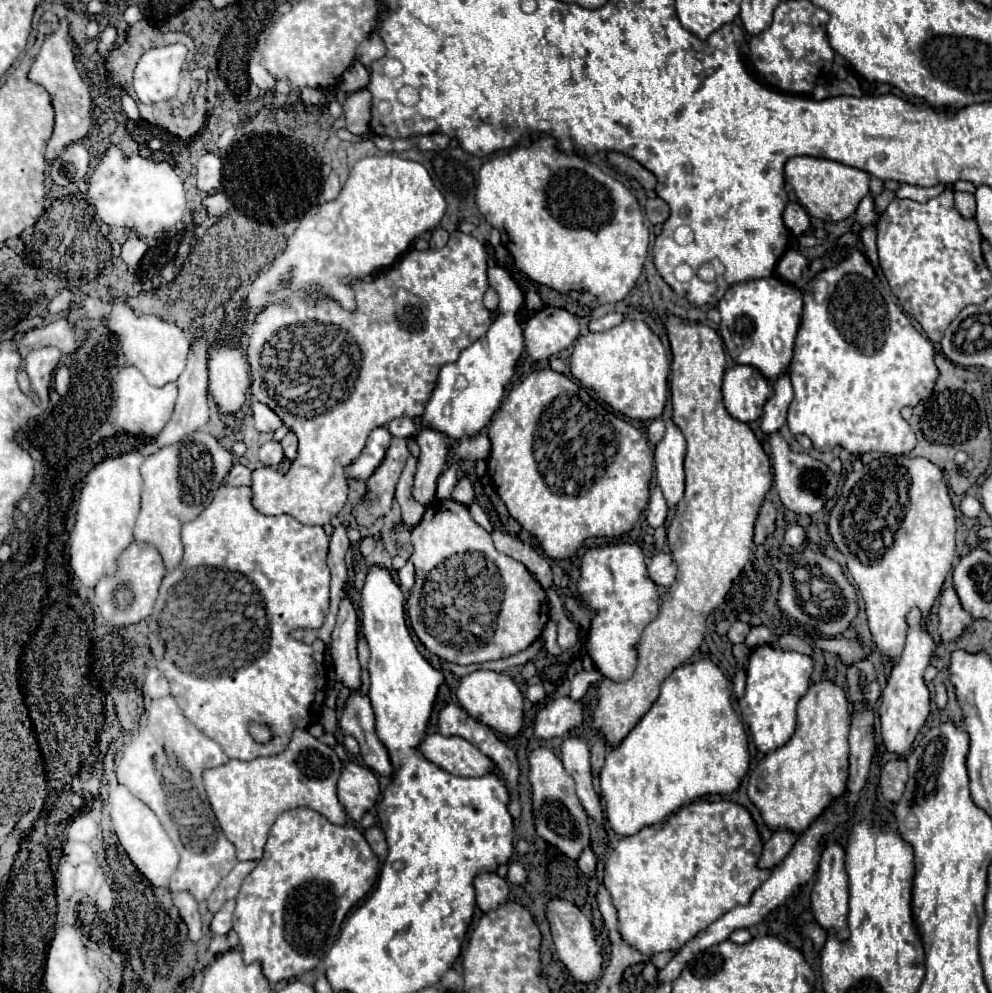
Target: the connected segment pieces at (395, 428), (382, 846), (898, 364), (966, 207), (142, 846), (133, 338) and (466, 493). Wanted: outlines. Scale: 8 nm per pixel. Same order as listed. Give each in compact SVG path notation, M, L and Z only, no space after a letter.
M400 417L400 419L394 419L388 423L388 431L394 435L394 437L414 437L416 435L416 425L410 417Z
M372 825L370 829L364 831L364 837L366 837L370 849L374 851L374 855L376 855L380 861L384 861L384 859L386 859L386 839L384 839L382 829L380 829L378 825Z
M838 265L830 267L830 269L824 269L822 273L812 277L804 287L804 313L802 313L802 323L800 323L800 331L798 331L798 337L796 337L794 359L792 359L792 367L790 367L794 399L792 399L790 409L788 409L788 427L794 435L802 433L802 435L810 437L812 447L820 453L832 451L834 447L842 447L852 455L862 455L862 453L868 453L868 451L880 451L880 453L890 453L890 455L906 455L914 449L916 437L914 437L910 425L900 417L900 409L906 407L906 405L914 407L924 397L928 397L932 393L932 387L934 387L936 377L938 377L938 369L934 365L934 345L926 335L922 335L920 331L914 329L914 325L904 315L904 311L894 303L892 291L878 277L860 277L860 267L856 271L856 275L852 275L852 277L848 277L846 273L850 273L850 271L842 273Z
M956 191L956 193L954 193L954 203L956 203L956 209L960 211L962 217L974 219L974 213L976 213L976 199L974 199L974 195Z
M118 785L108 793L108 799L103 806L103 820L112 821L114 833L118 835L120 845L138 867L138 871L154 885L154 887L168 887L172 873L178 867L178 851L174 841L168 837L164 827L160 825L158 817L150 807L146 807L140 799L136 799L126 787Z
M84 297L80 307L88 319L102 319L110 327L110 331L114 331L130 365L140 369L152 385L166 385L178 381L178 377L186 367L186 359L190 351L190 341L184 329L180 329L176 323L162 321L154 315L136 317L136 313L125 302L105 302Z
M462 477L456 483L456 487L452 491L452 499L462 503L462 505L466 505L466 507L472 505L472 501L474 501L474 483L472 483L470 477Z

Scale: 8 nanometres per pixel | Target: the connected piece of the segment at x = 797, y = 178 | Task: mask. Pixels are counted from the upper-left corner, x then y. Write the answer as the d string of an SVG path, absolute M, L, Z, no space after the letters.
M792 157L786 167L786 181L794 187L798 201L804 205L808 215L822 219L822 221L844 221L846 217L856 213L858 203L864 195L868 195L870 189L870 177L866 171L848 167L830 159L818 159L818 157Z

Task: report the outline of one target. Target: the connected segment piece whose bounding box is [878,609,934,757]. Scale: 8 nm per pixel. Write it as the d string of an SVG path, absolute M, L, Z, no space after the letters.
M914 609L908 615L908 625L910 625L910 631L908 631L904 653L892 669L892 675L888 679L886 689L882 691L882 701L878 707L884 745L890 753L896 753L900 757L906 757L910 753L910 745L930 713L930 691L924 683L924 669L930 665L930 657L934 651L932 637L926 631L922 631L922 627L920 627L920 611L918 609Z

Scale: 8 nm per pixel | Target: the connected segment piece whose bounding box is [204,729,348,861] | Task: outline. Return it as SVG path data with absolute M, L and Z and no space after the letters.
M296 729L280 755L258 757L248 763L230 759L222 767L206 769L204 785L224 835L236 847L238 861L260 861L268 831L284 811L308 807L322 813L334 825L346 825L348 817L336 797L340 771L342 761L332 747L320 743L304 729Z

